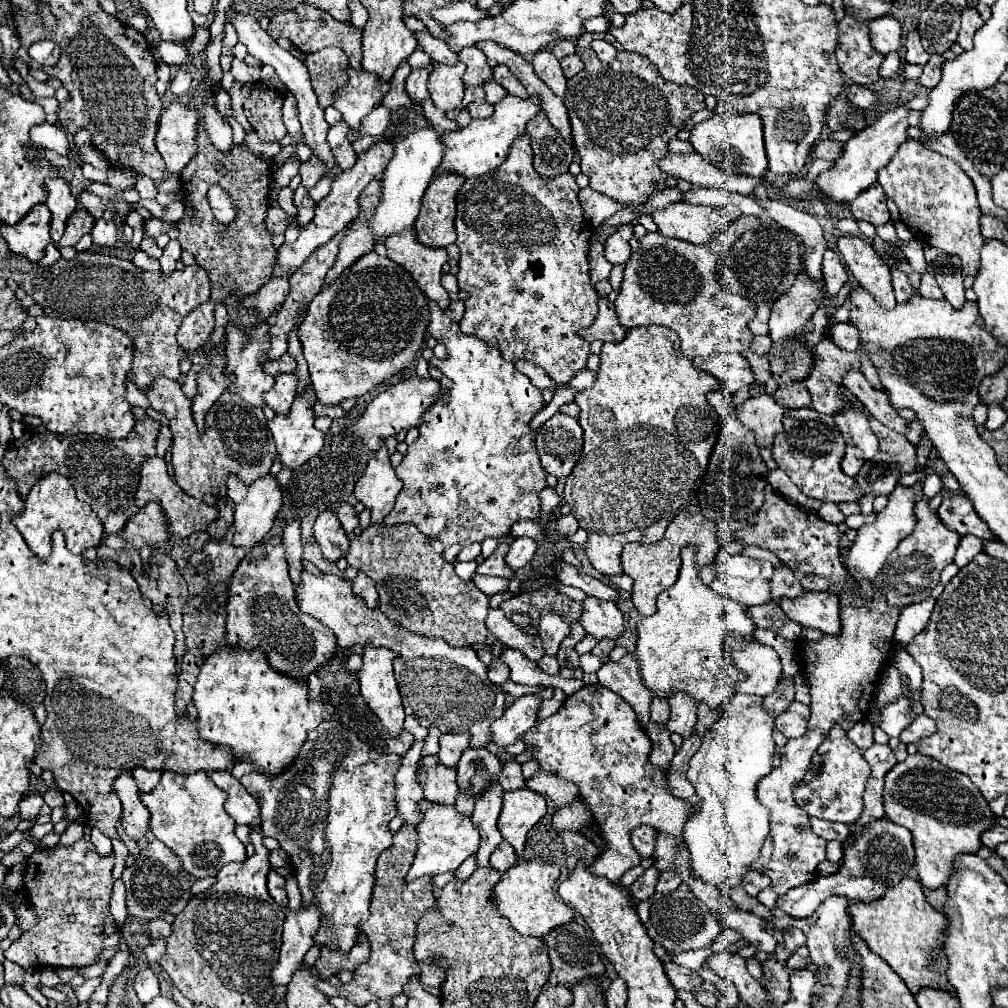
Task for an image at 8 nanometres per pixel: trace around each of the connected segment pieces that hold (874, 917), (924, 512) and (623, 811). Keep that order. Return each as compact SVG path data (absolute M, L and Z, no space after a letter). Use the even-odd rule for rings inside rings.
M906 877L874 903L852 903L850 915L854 929L862 935L866 945L902 977L914 995L924 987L952 991L946 979L948 959L940 949L948 919L928 903L918 881Z
M926 499L916 503L914 517L914 531L898 543L898 547L888 555L888 561L878 573L878 577L872 581L874 587L886 597L886 603L898 609L930 597L930 591L938 585L942 569L952 563L956 547L960 543L960 537L954 535L954 531L950 531L948 527L942 527L938 515L928 509Z
M584 685L566 697L562 707L524 733L522 741L530 743L534 749L530 753L542 771L572 781L580 789L580 799L590 809L604 841L604 851L590 865L592 875L618 883L630 867L640 864L641 858L630 843L630 831L636 825L648 825L674 837L682 835L688 819L686 803L670 795L666 773L648 763L652 743L640 729L632 707L604 685Z

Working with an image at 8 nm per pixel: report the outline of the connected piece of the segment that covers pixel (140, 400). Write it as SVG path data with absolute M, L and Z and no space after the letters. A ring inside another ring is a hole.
M126 379L126 401L130 403L130 405L138 405L138 407L142 407L142 409L148 409L150 405L146 403L146 395L130 381L130 379Z

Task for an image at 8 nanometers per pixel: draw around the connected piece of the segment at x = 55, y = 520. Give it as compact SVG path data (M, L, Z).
M48 473L40 481L36 481L30 489L30 493L24 499L26 509L22 515L14 517L14 527L22 533L28 547L42 559L50 555L50 535L56 529L62 529L68 541L68 551L80 555L88 547L96 547L102 541L102 521L96 517L96 513L88 507L88 503L82 503L74 495L74 487L68 483L68 479L60 473Z

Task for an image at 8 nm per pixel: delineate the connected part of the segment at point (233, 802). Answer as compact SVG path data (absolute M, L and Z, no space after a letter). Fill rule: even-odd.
M210 771L208 777L228 793L226 811L236 819L238 825L252 825L258 819L258 803L246 791L246 787L232 777L230 771Z

